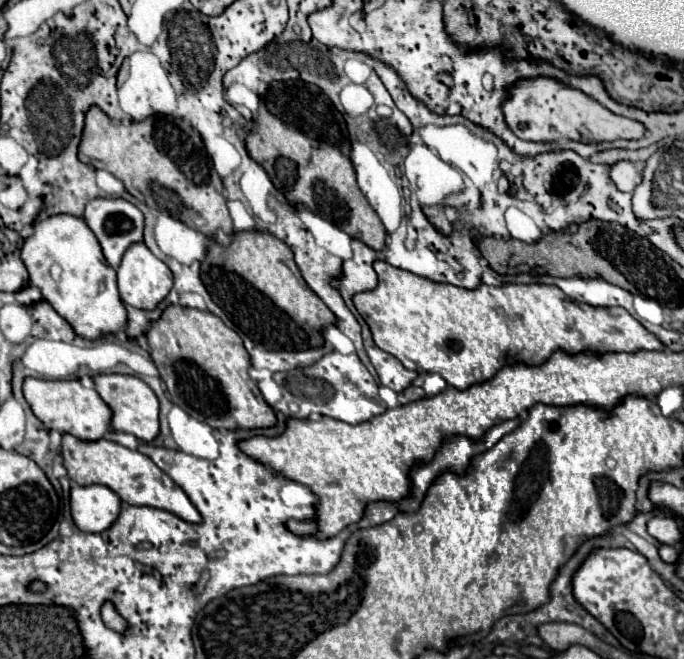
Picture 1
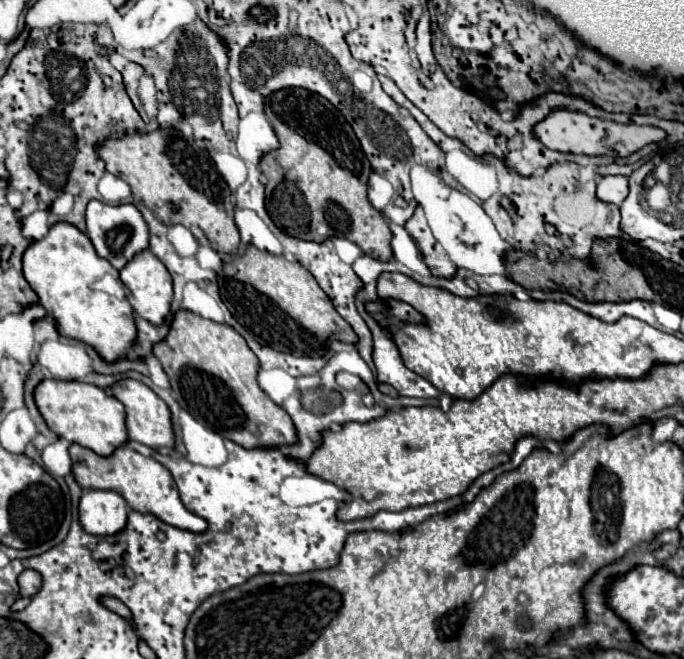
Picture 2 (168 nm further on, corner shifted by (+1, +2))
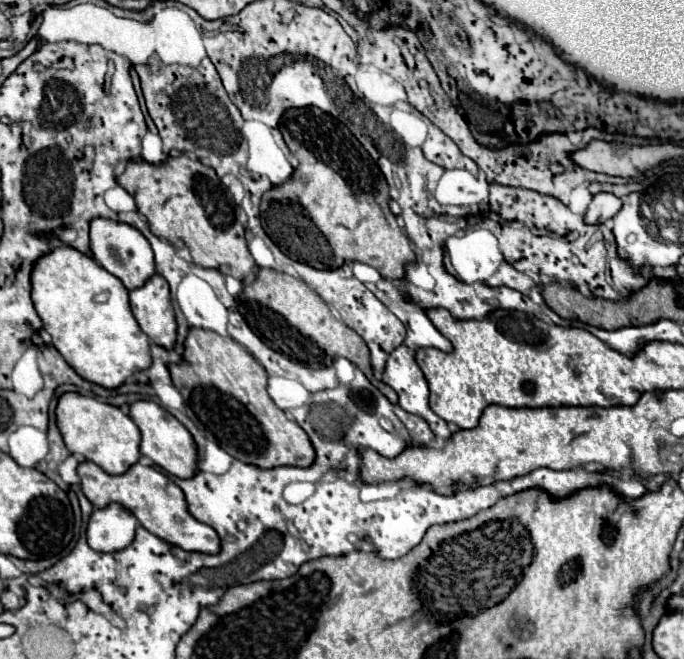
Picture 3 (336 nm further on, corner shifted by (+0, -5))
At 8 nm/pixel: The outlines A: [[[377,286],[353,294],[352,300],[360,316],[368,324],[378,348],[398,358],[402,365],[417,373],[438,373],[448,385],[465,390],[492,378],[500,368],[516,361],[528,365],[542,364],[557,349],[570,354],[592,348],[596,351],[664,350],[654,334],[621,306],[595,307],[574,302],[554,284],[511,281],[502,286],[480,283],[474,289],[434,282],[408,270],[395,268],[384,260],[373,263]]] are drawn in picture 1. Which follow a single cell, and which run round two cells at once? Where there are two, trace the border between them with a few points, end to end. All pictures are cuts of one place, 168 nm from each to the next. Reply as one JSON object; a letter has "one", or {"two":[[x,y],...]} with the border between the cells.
{"A":"one"}

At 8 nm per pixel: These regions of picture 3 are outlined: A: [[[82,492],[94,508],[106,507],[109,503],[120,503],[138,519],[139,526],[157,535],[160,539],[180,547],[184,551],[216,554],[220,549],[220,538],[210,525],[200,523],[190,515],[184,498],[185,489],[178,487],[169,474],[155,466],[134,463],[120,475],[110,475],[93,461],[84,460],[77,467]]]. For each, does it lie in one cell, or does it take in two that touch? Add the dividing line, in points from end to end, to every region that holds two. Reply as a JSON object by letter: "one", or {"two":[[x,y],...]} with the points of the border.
{"A":"one"}

